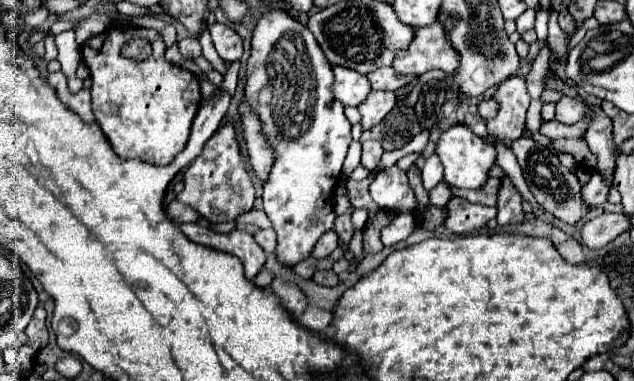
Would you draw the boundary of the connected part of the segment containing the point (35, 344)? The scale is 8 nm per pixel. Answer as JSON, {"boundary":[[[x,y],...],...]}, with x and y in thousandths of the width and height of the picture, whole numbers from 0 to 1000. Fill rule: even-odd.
{"boundary":[[[58,803],[58,814],[52,819],[52,835],[46,856],[39,861],[39,877],[43,877],[43,908],[49,908],[55,924],[74,908],[77,871],[71,861],[71,808],[68,803]]]}

